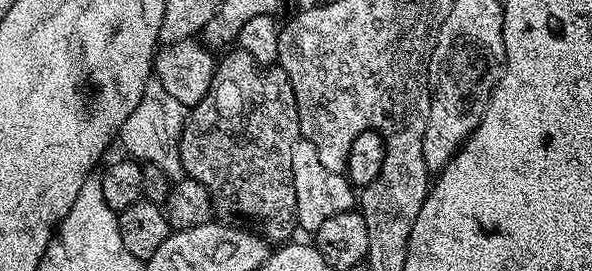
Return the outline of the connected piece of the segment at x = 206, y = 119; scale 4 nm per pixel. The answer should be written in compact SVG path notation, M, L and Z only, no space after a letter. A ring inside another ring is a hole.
M238 48L228 49L224 54L227 55L218 59L211 91L196 106L190 107L187 122L183 126L183 135L179 141L183 173L205 184L214 213L220 219L246 224L262 234L268 243L283 244L297 230L293 148L300 141L301 135L293 85L278 64L260 64L253 60L253 56L249 56L249 52Z

